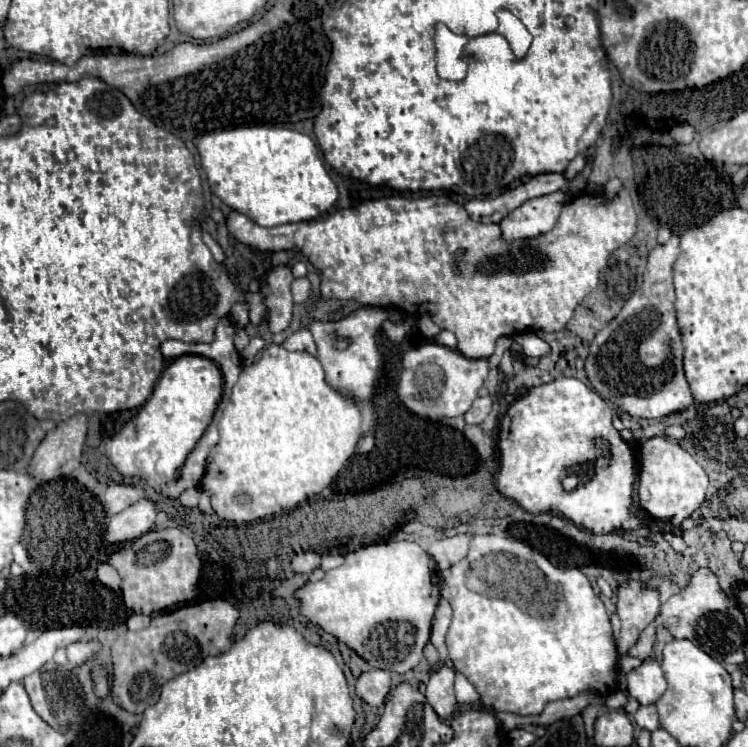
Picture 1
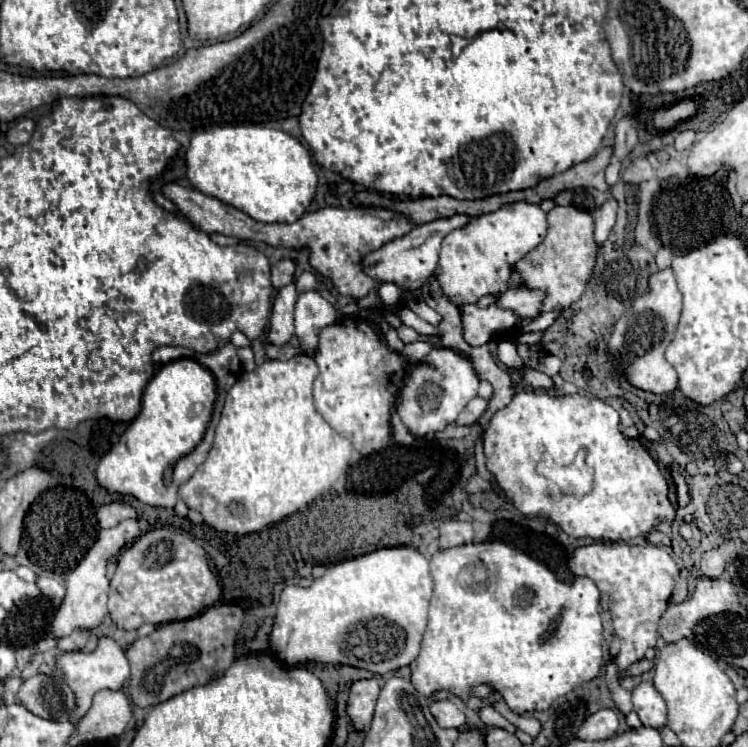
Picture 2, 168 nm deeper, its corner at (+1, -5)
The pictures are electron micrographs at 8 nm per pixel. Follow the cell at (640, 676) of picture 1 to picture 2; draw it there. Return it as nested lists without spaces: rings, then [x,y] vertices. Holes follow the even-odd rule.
[[[641,682],[633,690],[633,710],[647,728],[661,730],[667,726],[667,706],[651,682]]]

